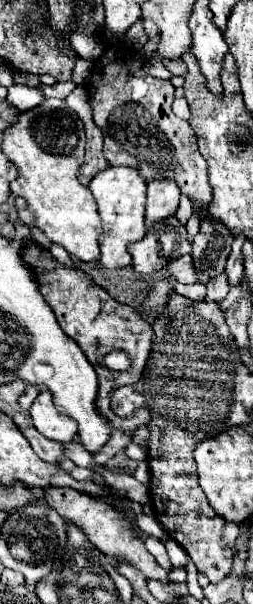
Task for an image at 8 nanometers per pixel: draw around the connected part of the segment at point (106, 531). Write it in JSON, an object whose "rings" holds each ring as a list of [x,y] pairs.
{"rings":[[[48,487],[44,489],[44,499],[50,507],[54,507],[66,521],[78,525],[88,539],[92,541],[94,547],[98,547],[104,555],[112,555],[112,557],[122,557],[126,559],[130,565],[134,565],[136,569],[140,569],[148,579],[156,579],[162,583],[168,583],[168,571],[162,569],[156,559],[146,551],[144,541],[138,539],[132,529],[130,523],[122,517],[120,511],[116,511],[114,507],[110,507],[108,503],[104,503],[100,497],[92,497],[80,491],[74,491],[70,487]]]}

